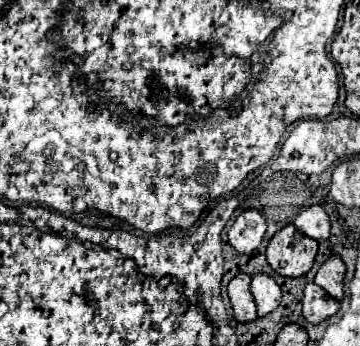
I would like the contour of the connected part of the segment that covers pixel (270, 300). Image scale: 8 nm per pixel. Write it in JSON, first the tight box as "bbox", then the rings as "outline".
{"bbox":[250,274,282,318],"outline":[[[268,274],[252,276],[250,290],[252,290],[252,296],[254,296],[260,318],[278,308],[282,294],[280,294],[280,286],[274,282],[272,276],[268,276]]]}

